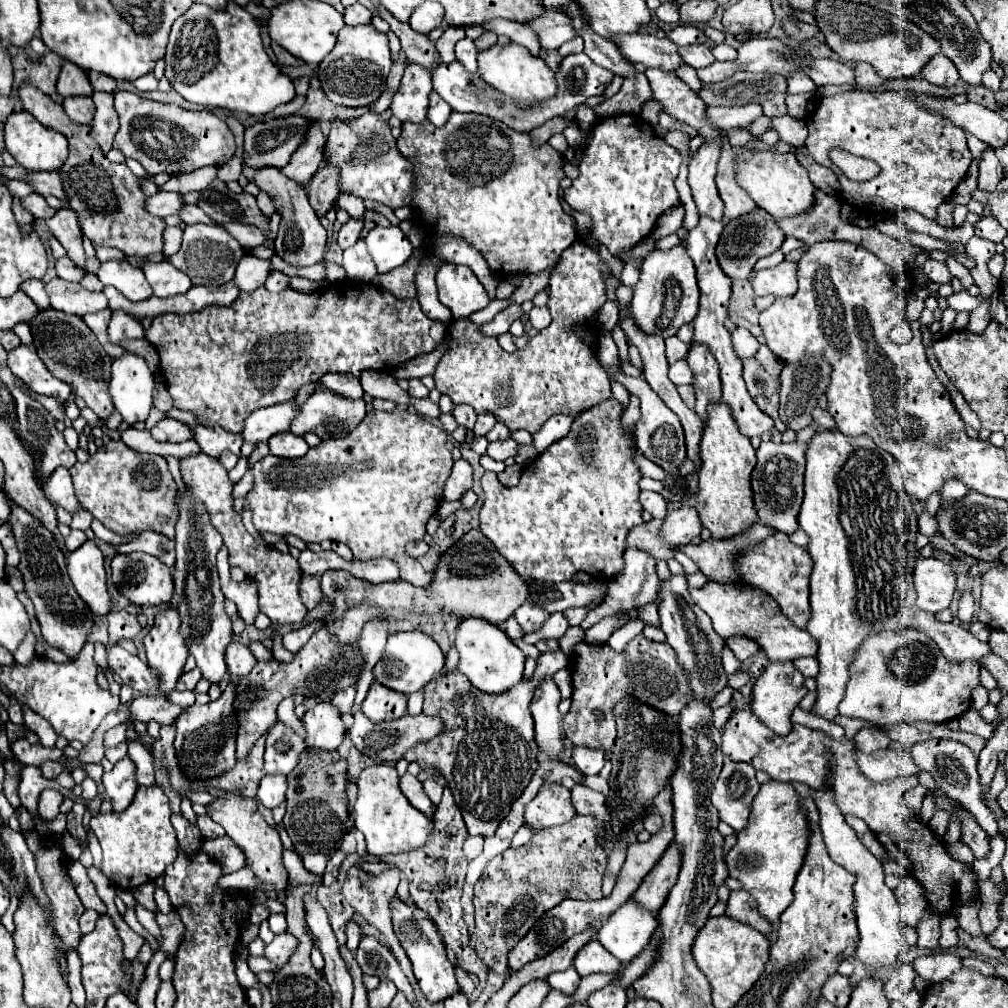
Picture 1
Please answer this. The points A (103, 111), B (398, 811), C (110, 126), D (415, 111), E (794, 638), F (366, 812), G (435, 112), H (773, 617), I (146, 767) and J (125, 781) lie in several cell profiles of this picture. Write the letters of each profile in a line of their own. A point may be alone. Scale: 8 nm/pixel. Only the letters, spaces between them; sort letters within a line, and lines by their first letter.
A C
B F
D
E H
G
I
J

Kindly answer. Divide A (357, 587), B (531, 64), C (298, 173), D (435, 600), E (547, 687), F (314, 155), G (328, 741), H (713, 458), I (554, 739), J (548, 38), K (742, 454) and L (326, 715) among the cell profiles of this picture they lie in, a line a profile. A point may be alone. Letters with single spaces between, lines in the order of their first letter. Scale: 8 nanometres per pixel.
A D
B
C F
E I
G L
H K
J

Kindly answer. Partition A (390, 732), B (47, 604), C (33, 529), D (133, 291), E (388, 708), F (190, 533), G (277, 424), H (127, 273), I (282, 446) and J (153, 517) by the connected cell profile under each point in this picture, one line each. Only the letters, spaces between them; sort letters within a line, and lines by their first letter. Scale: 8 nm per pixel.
A
B C
D H
E
F
G
I
J

